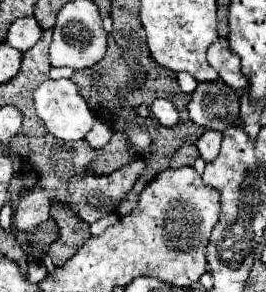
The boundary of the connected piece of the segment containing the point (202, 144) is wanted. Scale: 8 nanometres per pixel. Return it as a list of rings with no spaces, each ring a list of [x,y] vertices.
[[[208,130],[200,136],[200,140],[196,142],[198,150],[200,150],[200,156],[204,162],[212,162],[218,152],[220,152],[220,144],[222,144],[222,132],[214,132],[214,130]]]

